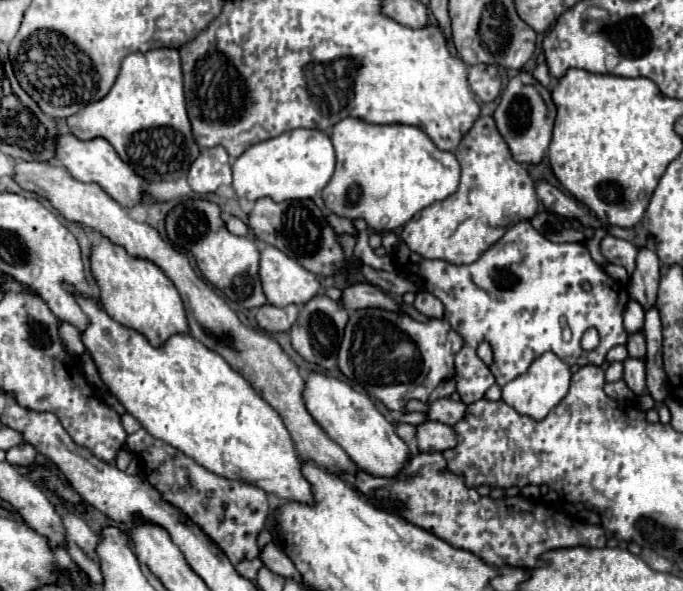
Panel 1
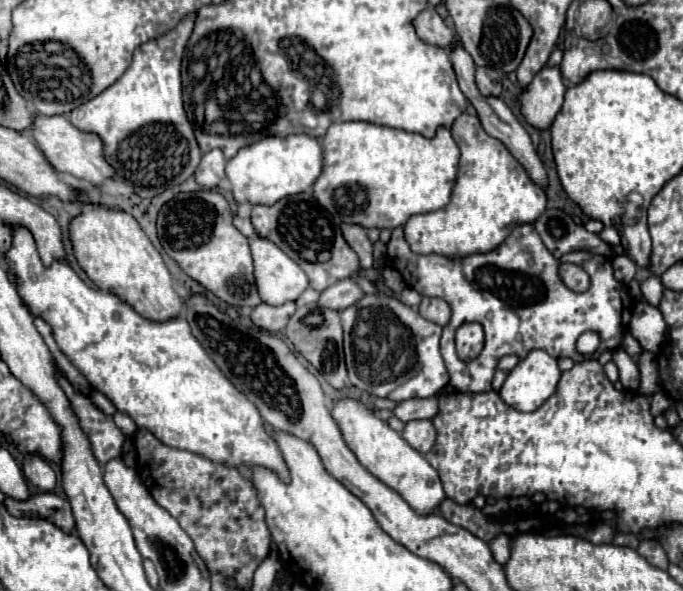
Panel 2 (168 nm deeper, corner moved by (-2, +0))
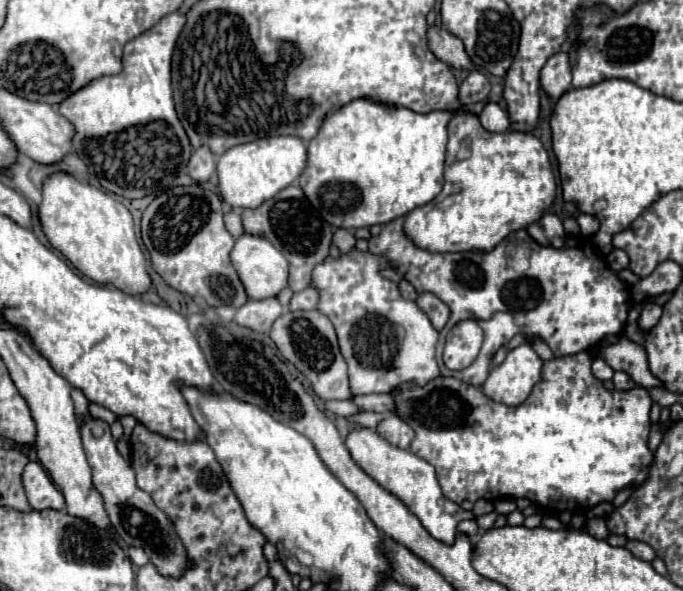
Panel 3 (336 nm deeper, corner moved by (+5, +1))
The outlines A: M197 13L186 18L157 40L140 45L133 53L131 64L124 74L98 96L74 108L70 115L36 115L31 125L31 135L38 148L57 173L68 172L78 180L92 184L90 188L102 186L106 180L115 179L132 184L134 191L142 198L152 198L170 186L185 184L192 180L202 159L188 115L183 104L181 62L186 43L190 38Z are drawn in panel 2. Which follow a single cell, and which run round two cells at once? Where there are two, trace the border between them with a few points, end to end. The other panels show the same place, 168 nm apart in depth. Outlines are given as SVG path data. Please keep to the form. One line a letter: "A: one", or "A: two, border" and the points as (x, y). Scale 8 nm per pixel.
A: two, border (68, 116), (81, 131), (93, 132), (101, 139), (102, 154), (116, 172), (116, 177)

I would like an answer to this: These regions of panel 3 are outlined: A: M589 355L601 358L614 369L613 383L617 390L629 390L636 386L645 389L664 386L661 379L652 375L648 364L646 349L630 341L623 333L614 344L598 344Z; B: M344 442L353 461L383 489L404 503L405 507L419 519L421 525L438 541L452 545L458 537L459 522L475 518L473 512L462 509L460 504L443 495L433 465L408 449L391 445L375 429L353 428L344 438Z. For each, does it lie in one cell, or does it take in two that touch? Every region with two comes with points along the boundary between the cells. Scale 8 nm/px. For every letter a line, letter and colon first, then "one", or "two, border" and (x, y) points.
A: two, border (614, 372), (616, 370), (626, 372), (636, 385)
B: one

